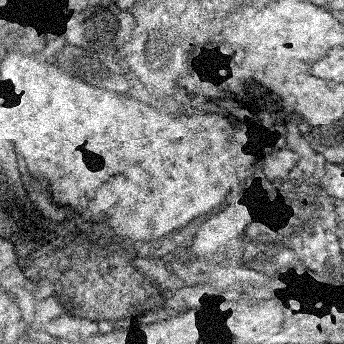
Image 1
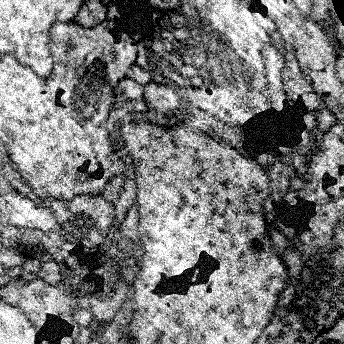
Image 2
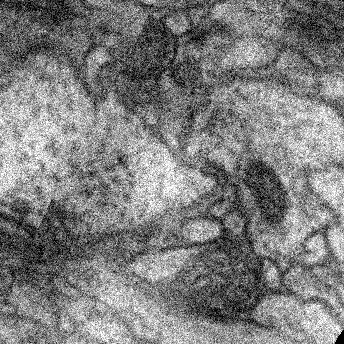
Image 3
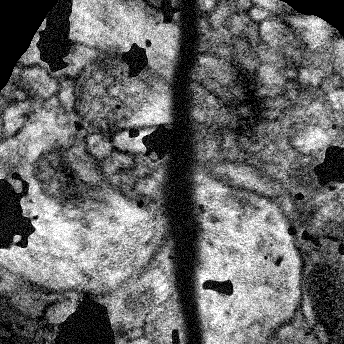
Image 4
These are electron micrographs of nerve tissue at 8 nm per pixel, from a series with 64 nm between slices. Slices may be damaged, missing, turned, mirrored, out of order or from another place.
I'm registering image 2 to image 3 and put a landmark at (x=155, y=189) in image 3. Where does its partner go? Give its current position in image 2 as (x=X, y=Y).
(x=172, y=162)

